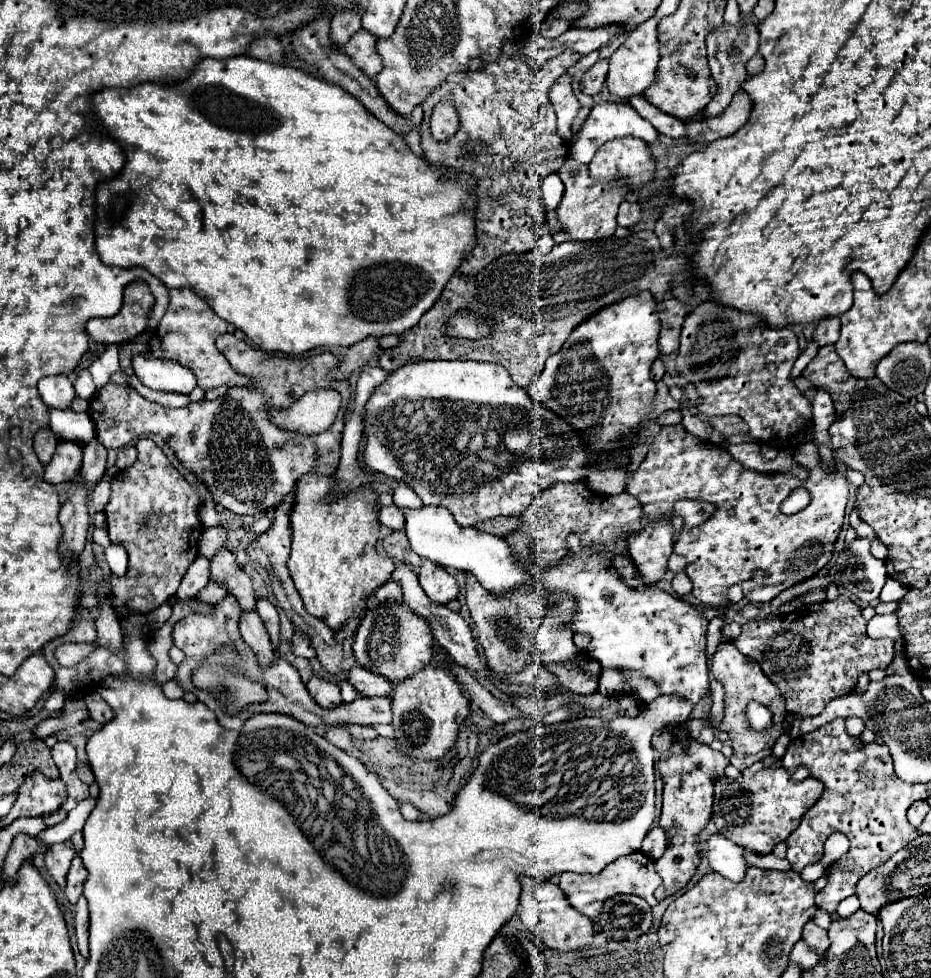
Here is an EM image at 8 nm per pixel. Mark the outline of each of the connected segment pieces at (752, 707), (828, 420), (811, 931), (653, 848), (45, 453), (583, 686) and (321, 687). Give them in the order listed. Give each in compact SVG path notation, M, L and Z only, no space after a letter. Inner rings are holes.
M754 701L746 709L746 717L748 717L748 723L752 725L752 729L768 729L772 725L770 711L764 705L758 705Z
M824 389L816 391L814 403L812 403L812 421L814 421L814 433L812 442L817 446L831 443L828 427L836 421L836 409L830 399L830 395Z
M808 921L802 933L802 939L808 941L810 945L814 945L814 949L818 951L820 957L824 957L824 953L828 951L828 935L824 929L820 929L814 921Z
M654 827L648 831L648 835L644 837L644 843L642 843L642 853L648 855L650 859L658 859L668 847L668 839L666 839L666 833L664 829L660 827Z
M48 427L46 429L40 429L36 433L34 449L36 449L36 455L38 455L38 459L40 459L42 465L48 465L50 463L54 451L56 451L56 443L58 443L58 439L56 439L56 435Z
M589 659L582 667L570 669L565 672L565 666L560 667L563 663L555 663L552 674L557 677L554 687L564 693L564 691L570 691L570 693L576 693L576 695L592 695L596 693L596 685L598 685L598 677L602 670L598 661Z
M312 677L312 681L308 681L306 689L308 689L308 693L312 695L312 699L322 709L334 709L334 707L338 707L342 703L340 687L334 685L334 683L328 683L328 681L322 681L322 679Z

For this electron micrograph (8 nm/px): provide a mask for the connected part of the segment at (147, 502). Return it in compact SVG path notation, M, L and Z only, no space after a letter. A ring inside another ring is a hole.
M140 439L136 443L138 457L134 465L122 469L116 473L112 481L112 495L110 501L104 507L106 515L106 529L110 535L110 541L114 545L122 545L128 551L128 571L122 577L116 577L114 573L108 575L110 583L110 595L112 595L112 607L118 617L124 617L128 611L132 613L150 613L162 603L166 603L178 589L188 565L198 557L198 539L204 531L200 517L198 517L198 505L200 495L194 485L190 485L166 459L162 449L152 439Z

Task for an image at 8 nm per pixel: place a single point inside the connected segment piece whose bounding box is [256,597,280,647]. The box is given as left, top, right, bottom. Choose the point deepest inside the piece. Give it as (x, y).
(267, 611)

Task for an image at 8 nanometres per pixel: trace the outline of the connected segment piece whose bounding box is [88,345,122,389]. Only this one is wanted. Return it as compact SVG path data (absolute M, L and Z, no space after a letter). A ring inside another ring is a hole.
M110 345L110 347L102 353L102 357L96 359L96 361L88 367L88 371L90 371L90 375L94 377L98 389L102 389L102 387L110 381L110 377L120 369L120 365L118 365L118 353L120 353L120 349L122 349L122 345Z

